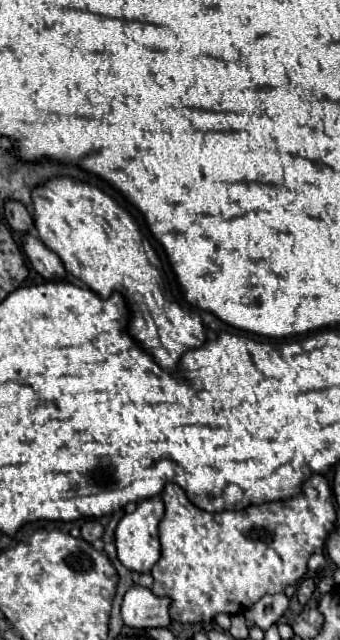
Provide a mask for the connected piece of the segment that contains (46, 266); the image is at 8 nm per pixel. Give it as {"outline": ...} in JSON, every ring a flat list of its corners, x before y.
{"outline":[[35,235,23,237,23,249,25,249,25,255,29,257,29,263,33,265,33,269,47,281,63,281,67,277,67,271,65,271,61,259,51,249,47,249,41,243,41,239,37,239]]}

